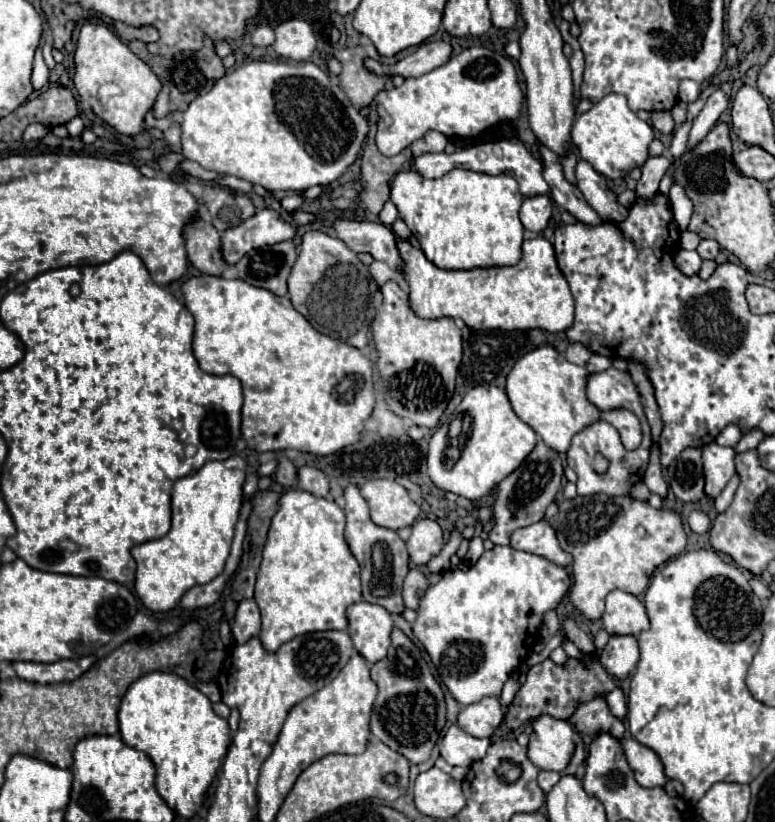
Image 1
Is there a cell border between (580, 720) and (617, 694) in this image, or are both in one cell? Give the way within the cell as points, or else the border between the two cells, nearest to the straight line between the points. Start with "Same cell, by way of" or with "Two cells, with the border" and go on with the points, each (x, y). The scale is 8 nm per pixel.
Two cells, with the border (602, 696), (604, 697), (604, 700), (607, 702), (607, 705), (609, 706), (611, 713), (613, 713), (615, 717), (618, 717), (620, 720), (623, 721)

